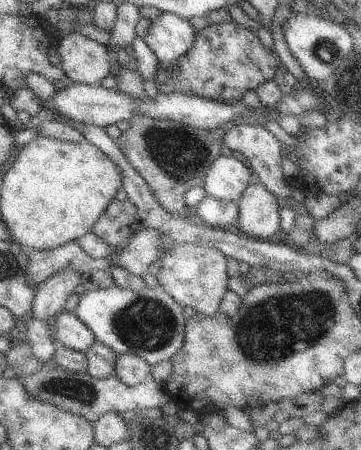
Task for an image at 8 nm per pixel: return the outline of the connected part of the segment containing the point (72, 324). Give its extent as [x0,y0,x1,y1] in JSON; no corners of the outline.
[56,311,96,354]

